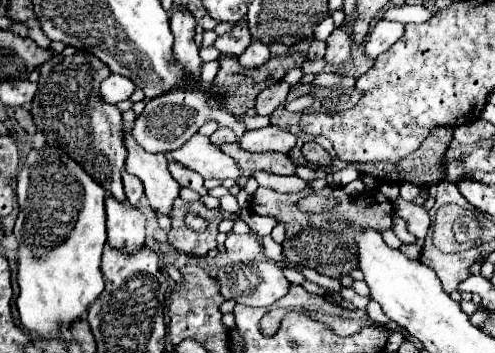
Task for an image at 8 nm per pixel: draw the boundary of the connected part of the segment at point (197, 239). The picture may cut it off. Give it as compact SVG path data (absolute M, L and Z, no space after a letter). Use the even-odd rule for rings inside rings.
M177 199L171 213L171 231L169 231L169 243L187 255L207 255L211 249L217 247L217 235L219 235L219 223L223 221L221 209L207 209L201 201L187 203L183 199ZM197 213L207 221L205 231L193 231L185 225L185 215Z

